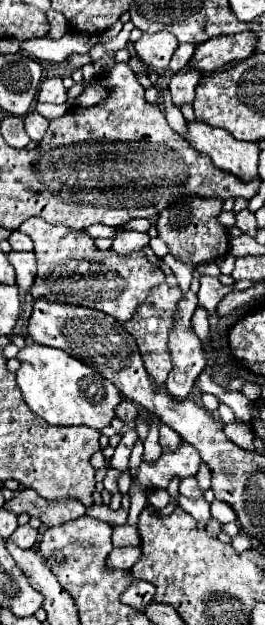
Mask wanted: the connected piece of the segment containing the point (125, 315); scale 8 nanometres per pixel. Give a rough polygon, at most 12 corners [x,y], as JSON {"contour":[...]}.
{"contour":[[26,219],[32,297],[124,323],[166,281],[142,251],[100,251],[86,233]]}

